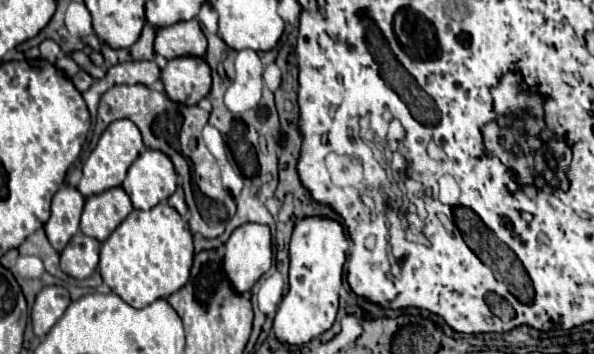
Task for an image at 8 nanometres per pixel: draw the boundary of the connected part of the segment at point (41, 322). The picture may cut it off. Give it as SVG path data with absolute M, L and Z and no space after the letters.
M43 287L41 293L35 299L31 319L33 319L33 331L37 337L47 335L47 331L63 317L63 311L69 307L71 297L65 287Z

